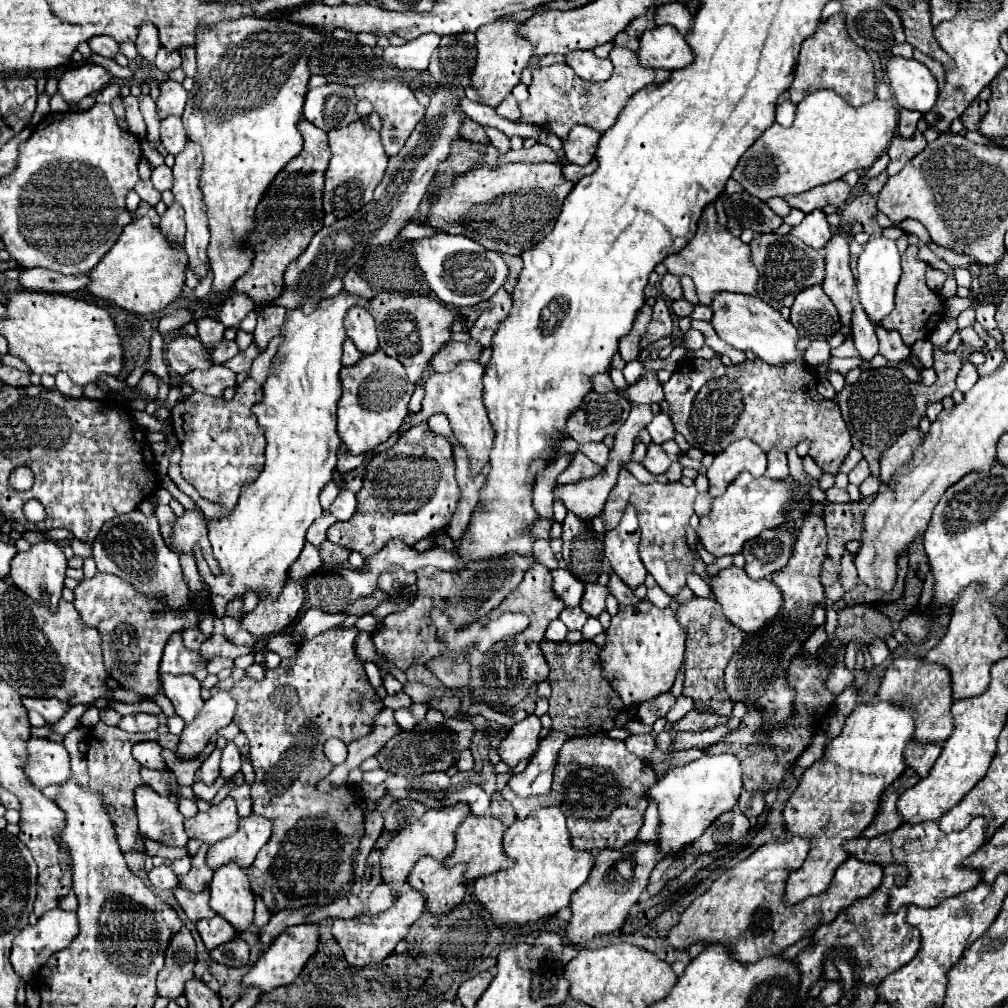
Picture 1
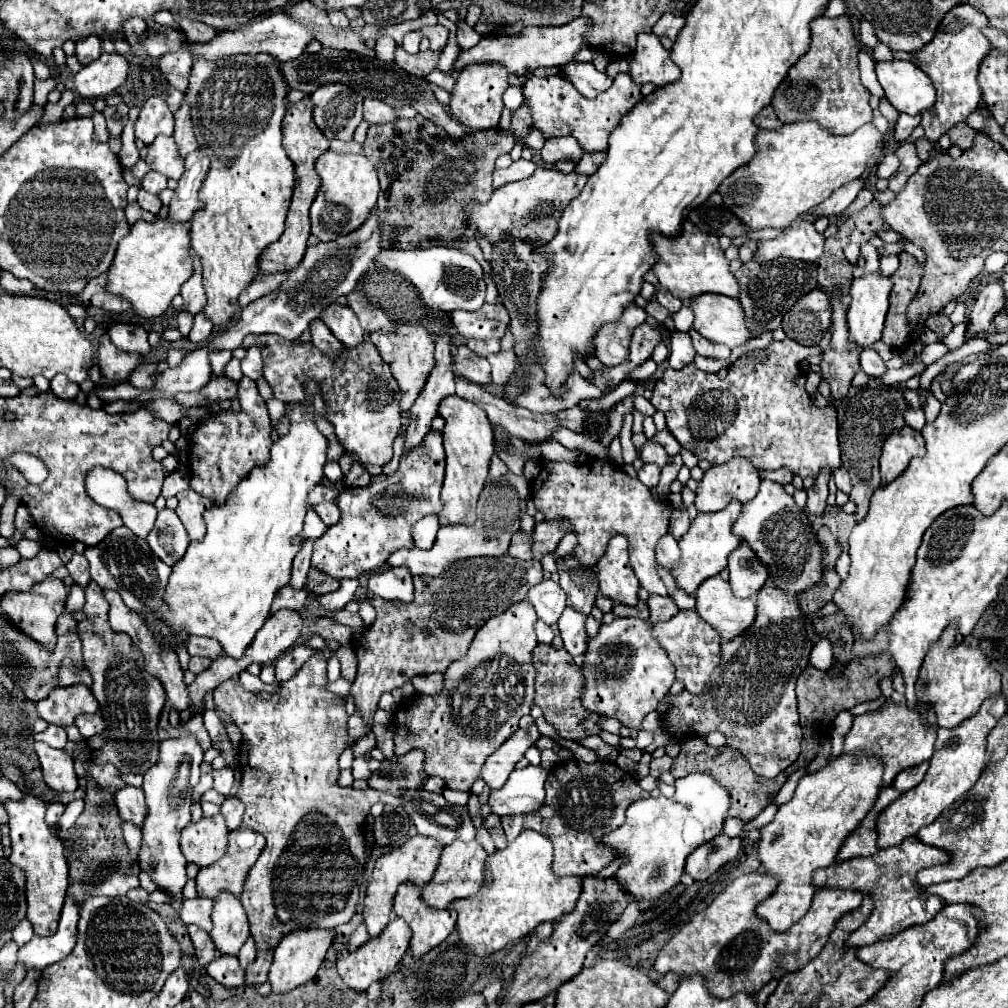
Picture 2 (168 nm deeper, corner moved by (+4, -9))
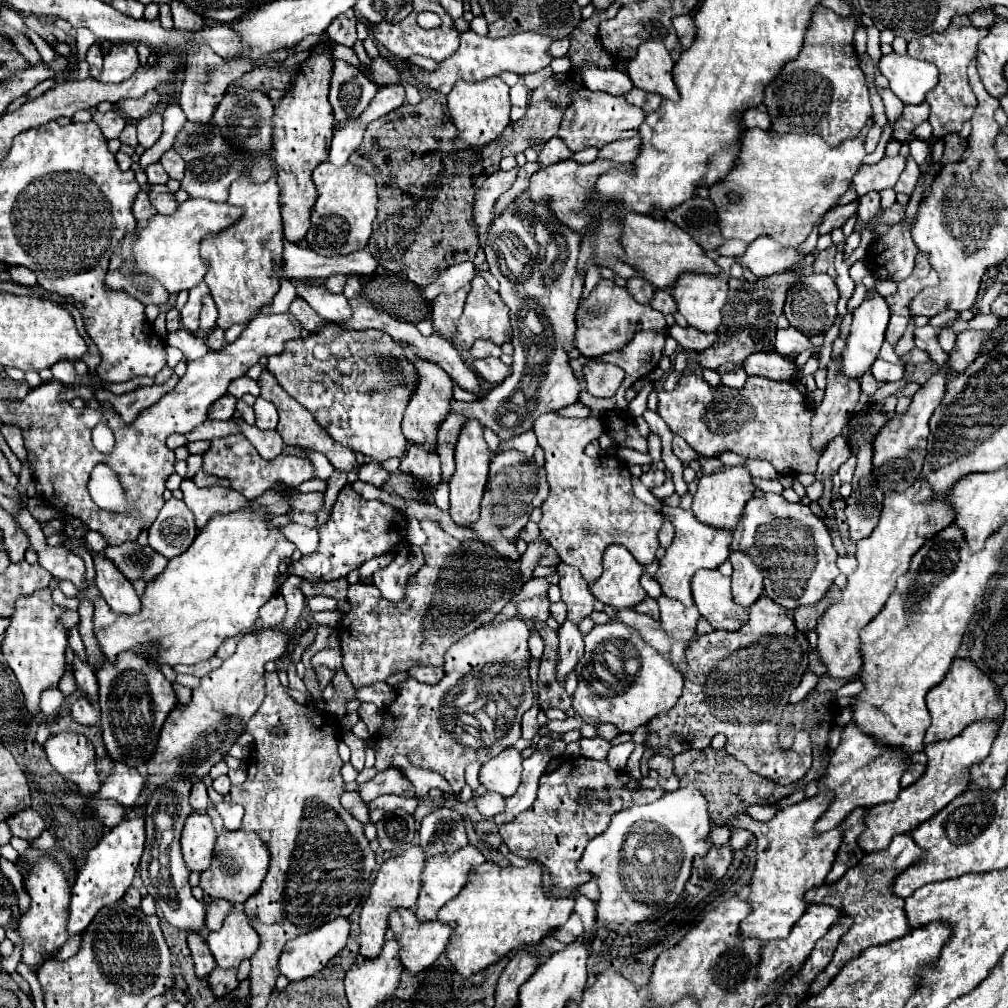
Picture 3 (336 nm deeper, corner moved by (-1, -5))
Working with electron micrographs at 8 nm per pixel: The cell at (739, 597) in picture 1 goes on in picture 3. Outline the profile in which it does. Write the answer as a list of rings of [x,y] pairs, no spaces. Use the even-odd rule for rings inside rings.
[[[706,569],[694,573],[690,585],[694,605],[714,629],[736,631],[746,623],[748,609],[734,603],[730,591],[730,577],[724,577],[718,569]]]

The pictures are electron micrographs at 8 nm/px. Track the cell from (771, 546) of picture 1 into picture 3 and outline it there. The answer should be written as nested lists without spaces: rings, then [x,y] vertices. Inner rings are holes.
[[[732,553],[730,561],[734,565],[732,575],[732,597],[738,605],[750,607],[762,595],[762,571],[744,553]]]

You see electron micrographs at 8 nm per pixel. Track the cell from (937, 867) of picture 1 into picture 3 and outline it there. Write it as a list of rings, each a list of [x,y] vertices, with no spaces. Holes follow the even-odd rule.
[[[896,835],[892,837],[886,849],[864,855],[862,861],[850,871],[846,871],[844,877],[838,879],[836,883],[820,885],[810,889],[810,893],[806,893],[806,903],[834,905],[842,909],[844,915],[854,919],[854,925],[840,939],[840,945],[834,951],[830,965],[814,979],[814,983],[810,983],[806,997],[812,997],[812,993],[818,993],[818,989],[824,989],[826,981],[830,981],[830,977],[834,977],[834,973],[838,973],[838,969],[842,969],[842,965],[850,961],[850,957],[858,957],[858,953],[862,953],[868,947],[886,945],[898,937],[904,937],[910,931],[910,925],[904,913],[904,899],[896,897],[890,887],[894,883],[894,877],[902,873],[906,867],[910,867],[914,861],[918,861],[920,857],[922,857],[922,849],[912,841],[910,835]]]

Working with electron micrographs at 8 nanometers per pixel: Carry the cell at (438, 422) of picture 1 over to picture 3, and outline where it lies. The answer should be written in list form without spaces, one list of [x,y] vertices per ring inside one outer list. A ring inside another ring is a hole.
[[[522,193],[516,201],[512,201],[494,221],[492,221],[492,225],[490,225],[490,229],[488,229],[488,237],[486,237],[486,243],[484,243],[484,253],[486,253],[486,263],[490,265],[490,273],[498,279],[498,283],[500,283],[500,289],[498,289],[498,295],[500,295],[500,299],[504,301],[504,305],[510,309],[510,319],[512,319],[512,345],[514,345],[514,365],[512,365],[512,375],[504,381],[504,383],[500,383],[500,385],[496,385],[488,395],[484,395],[482,399],[478,399],[478,401],[474,401],[474,403],[462,403],[462,401],[454,401],[454,405],[452,405],[452,411],[454,413],[464,413],[464,415],[468,415],[468,417],[474,417],[476,421],[480,421],[480,425],[484,427],[484,429],[492,429],[496,435],[498,435],[498,439],[500,441],[508,441],[508,439],[512,439],[512,437],[516,437],[516,435],[522,435],[522,433],[526,433],[526,431],[530,431],[532,429],[532,423],[534,423],[534,419],[538,417],[538,415],[542,415],[542,413],[548,413],[548,411],[558,411],[558,409],[562,409],[562,407],[566,407],[566,405],[572,405],[572,403],[576,403],[578,401],[578,393],[580,393],[580,385],[578,385],[578,381],[576,381],[576,377],[574,377],[574,373],[572,373],[572,367],[568,365],[568,351],[572,349],[572,339],[574,339],[574,333],[576,333],[576,325],[574,325],[574,311],[576,311],[576,307],[578,307],[578,301],[580,301],[580,295],[582,295],[582,289],[584,289],[584,275],[578,271],[578,267],[576,267],[576,263],[578,263],[578,253],[580,253],[580,241],[582,241],[582,235],[580,233],[576,233],[576,231],[572,231],[572,229],[566,229],[566,225],[562,225],[556,217],[554,217],[554,213],[550,213],[550,201],[546,201],[546,197],[542,199],[542,201],[538,201],[536,205],[534,205],[534,213],[528,213],[528,215],[534,215],[534,217],[538,217],[538,219],[544,219],[546,221],[546,225],[548,225],[548,229],[552,231],[552,243],[550,245],[546,245],[546,247],[542,247],[542,245],[538,245],[536,241],[534,241],[534,231],[532,231],[532,225],[526,221],[526,219],[522,219],[522,213],[524,211],[520,211],[520,209],[514,209],[514,207],[518,207],[518,205],[532,205],[532,201],[530,201],[530,197],[526,195],[526,193]],[[532,375],[540,375],[540,385],[538,385],[538,391],[536,391],[536,405],[534,405],[534,411],[532,411],[532,397],[528,397],[528,385],[530,385],[530,381],[532,381]]]

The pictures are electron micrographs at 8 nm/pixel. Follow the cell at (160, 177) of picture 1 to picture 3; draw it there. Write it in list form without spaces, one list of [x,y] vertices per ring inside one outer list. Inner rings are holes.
[[[160,163],[148,165],[146,167],[146,175],[148,175],[148,183],[166,183],[168,181],[168,173],[164,171],[164,167]]]

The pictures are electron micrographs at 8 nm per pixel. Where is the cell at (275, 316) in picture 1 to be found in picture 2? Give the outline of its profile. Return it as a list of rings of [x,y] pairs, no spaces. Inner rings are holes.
[[[251,347],[247,351],[245,359],[241,361],[241,369],[243,369],[243,375],[251,377],[253,381],[263,377],[263,357],[261,357],[261,349],[259,347]]]

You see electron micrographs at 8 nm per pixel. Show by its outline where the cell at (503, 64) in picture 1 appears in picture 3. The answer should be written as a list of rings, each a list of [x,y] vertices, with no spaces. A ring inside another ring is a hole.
[[[490,77],[474,85],[458,81],[448,93],[448,115],[458,129],[456,149],[480,149],[490,141],[496,141],[502,135],[502,129],[510,123],[510,107],[508,85],[500,77]]]

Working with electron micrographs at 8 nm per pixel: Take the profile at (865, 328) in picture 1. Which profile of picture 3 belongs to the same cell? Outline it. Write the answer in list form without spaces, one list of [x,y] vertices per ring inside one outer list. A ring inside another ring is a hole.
[[[876,359],[870,371],[876,377],[876,381],[880,381],[880,383],[898,381],[898,379],[904,377],[904,365],[900,361],[898,363],[888,363],[884,359]]]

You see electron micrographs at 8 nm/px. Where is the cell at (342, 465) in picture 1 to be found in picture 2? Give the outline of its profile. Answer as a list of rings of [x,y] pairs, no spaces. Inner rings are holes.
[[[353,461],[351,463],[351,467],[349,467],[349,473],[343,477],[343,483],[349,487],[349,485],[359,485],[359,487],[363,487],[363,485],[367,485],[371,481],[371,475],[369,475],[369,471],[359,463],[359,461]]]

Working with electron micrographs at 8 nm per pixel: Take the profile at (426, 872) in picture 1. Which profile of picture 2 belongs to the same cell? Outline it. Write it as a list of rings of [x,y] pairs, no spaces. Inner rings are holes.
[[[411,881],[399,887],[393,901],[393,911],[403,917],[413,931],[409,947],[415,959],[443,943],[455,929],[457,921],[457,913],[453,913],[453,909],[427,907],[421,897],[421,887]]]

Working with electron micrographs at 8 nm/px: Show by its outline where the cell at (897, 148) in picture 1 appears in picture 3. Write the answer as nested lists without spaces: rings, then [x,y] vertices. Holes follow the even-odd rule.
[[[908,157],[908,165],[904,169],[904,173],[900,175],[898,183],[894,185],[896,193],[906,193],[906,195],[912,195],[916,183],[918,183],[918,177],[920,177],[920,167],[914,163],[912,157]]]

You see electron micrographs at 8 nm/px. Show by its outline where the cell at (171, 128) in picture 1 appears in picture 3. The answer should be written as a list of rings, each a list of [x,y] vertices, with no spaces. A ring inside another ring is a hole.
[[[174,149],[166,151],[166,153],[162,155],[160,163],[162,163],[162,167],[166,169],[166,173],[170,175],[170,179],[180,181],[180,179],[184,177],[184,161],[182,161],[182,157],[180,157]]]

